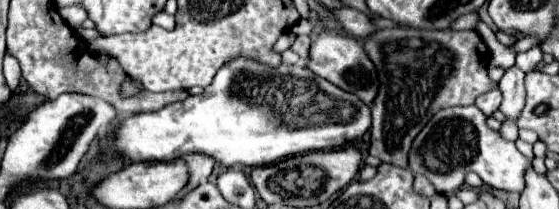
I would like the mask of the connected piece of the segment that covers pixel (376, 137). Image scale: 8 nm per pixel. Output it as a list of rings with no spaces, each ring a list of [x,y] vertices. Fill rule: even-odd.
[[[380,29],[364,41],[368,57],[380,73],[380,91],[372,103],[370,155],[382,163],[408,167],[408,151],[428,119],[452,105],[472,105],[474,99],[496,87],[486,73],[488,47],[476,31],[416,31]]]

